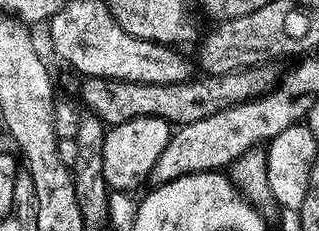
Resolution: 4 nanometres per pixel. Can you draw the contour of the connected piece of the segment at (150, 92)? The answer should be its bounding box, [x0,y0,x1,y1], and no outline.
[80,68,265,127]

